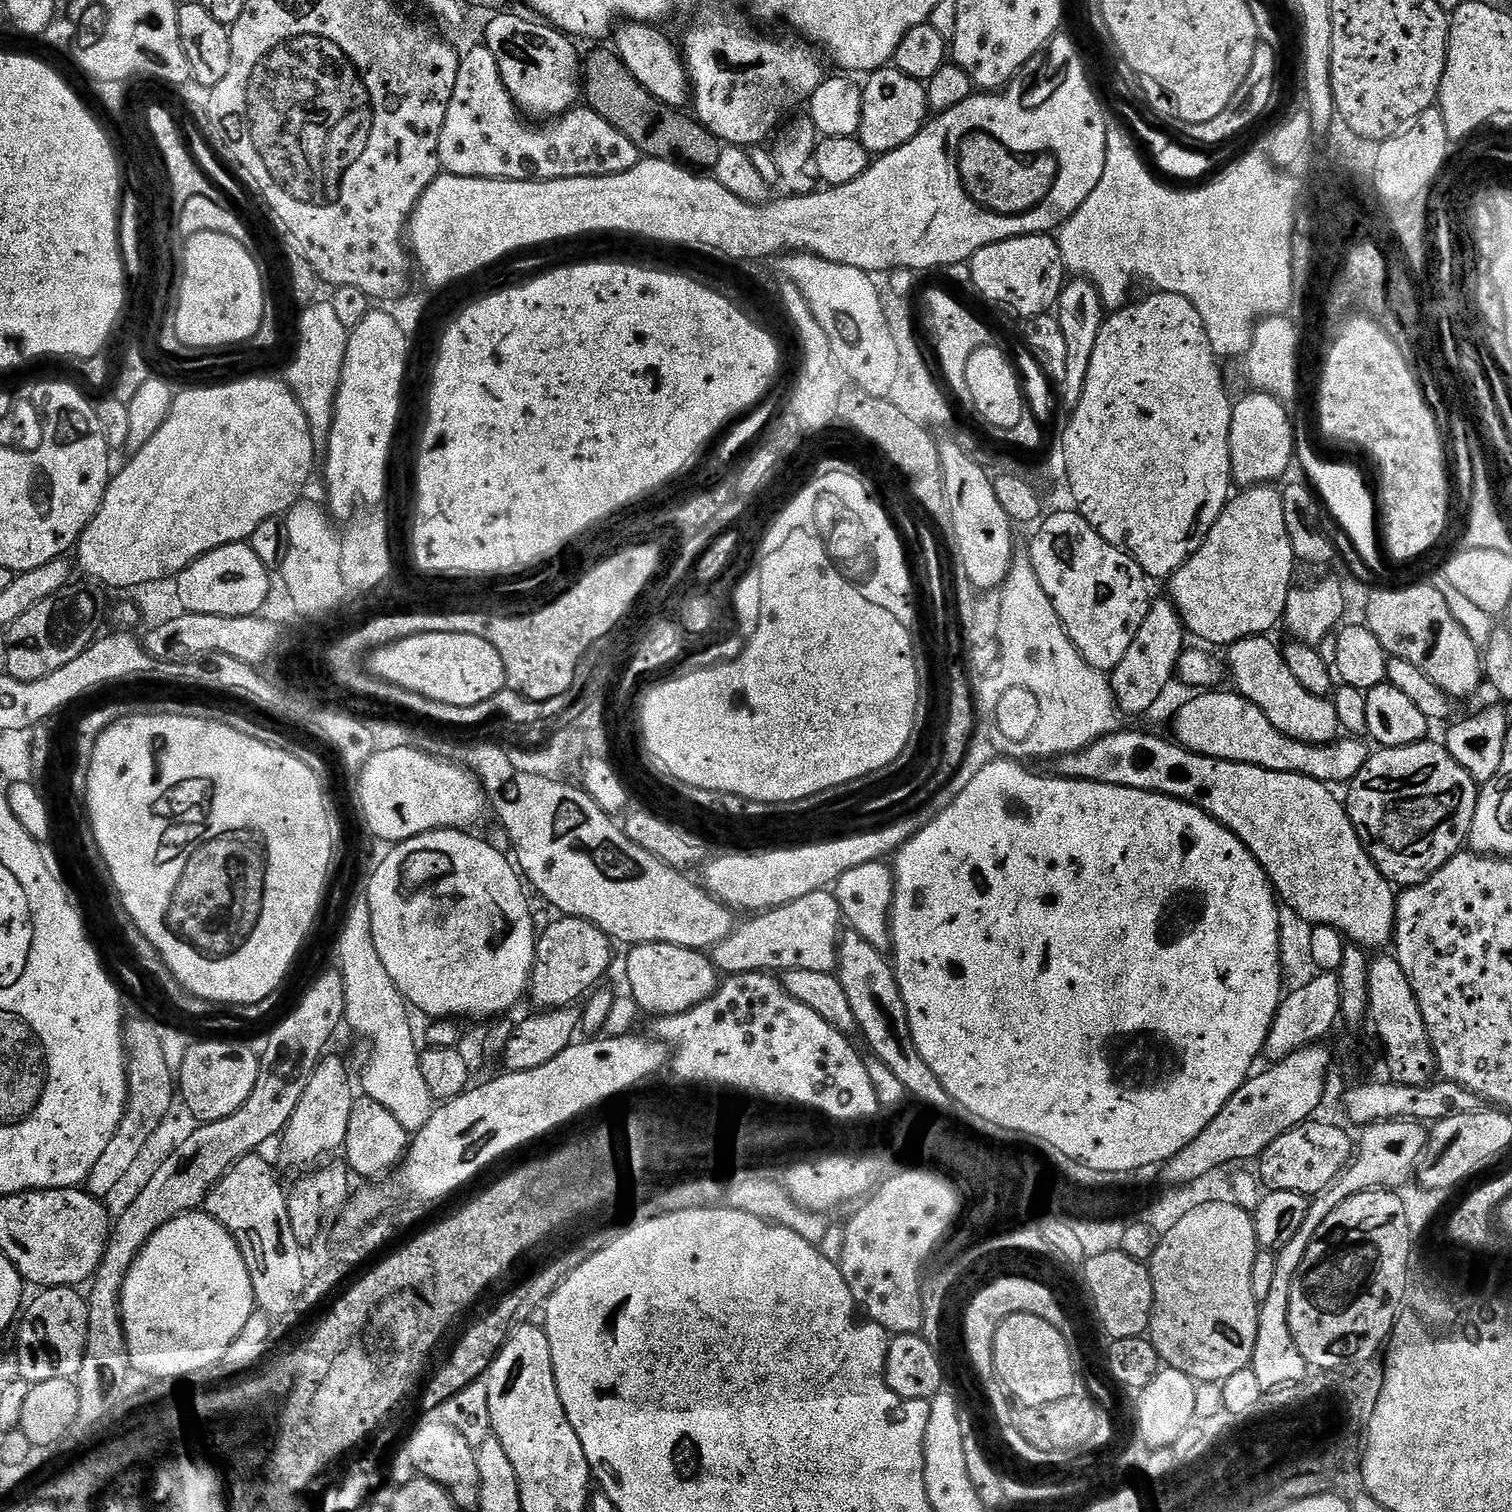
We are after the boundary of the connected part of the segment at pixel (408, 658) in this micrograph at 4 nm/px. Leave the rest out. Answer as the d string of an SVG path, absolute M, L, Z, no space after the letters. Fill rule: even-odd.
M418 633L371 650L366 660L371 675L439 704L473 708L505 691L508 679L502 655L490 642L461 633Z

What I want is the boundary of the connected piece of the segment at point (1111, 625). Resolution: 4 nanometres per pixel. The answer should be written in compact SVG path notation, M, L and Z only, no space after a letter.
M1077 511L1045 515L1036 530L1036 537L1030 546L1030 567L1035 570L1035 576L1042 583L1043 590L1050 598L1067 636L1074 642L1080 656L1088 665L1110 674L1125 658L1126 651L1130 650L1135 635L1142 628L1146 614L1149 613L1152 594L1147 572L1123 548L1115 548L1101 538L1092 529L1090 522L1086 522L1086 518L1082 518Z

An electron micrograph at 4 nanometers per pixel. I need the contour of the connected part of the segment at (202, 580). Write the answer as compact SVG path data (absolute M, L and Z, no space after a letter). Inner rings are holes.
M251 543L227 544L207 552L179 576L178 594L185 613L210 614L211 616L254 616L268 600L270 569L258 562Z

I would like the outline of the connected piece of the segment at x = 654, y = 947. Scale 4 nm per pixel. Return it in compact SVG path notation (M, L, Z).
M666 943L633 945L627 952L626 976L633 1003L648 1014L676 1015L708 1000L720 985L720 974L701 951Z

